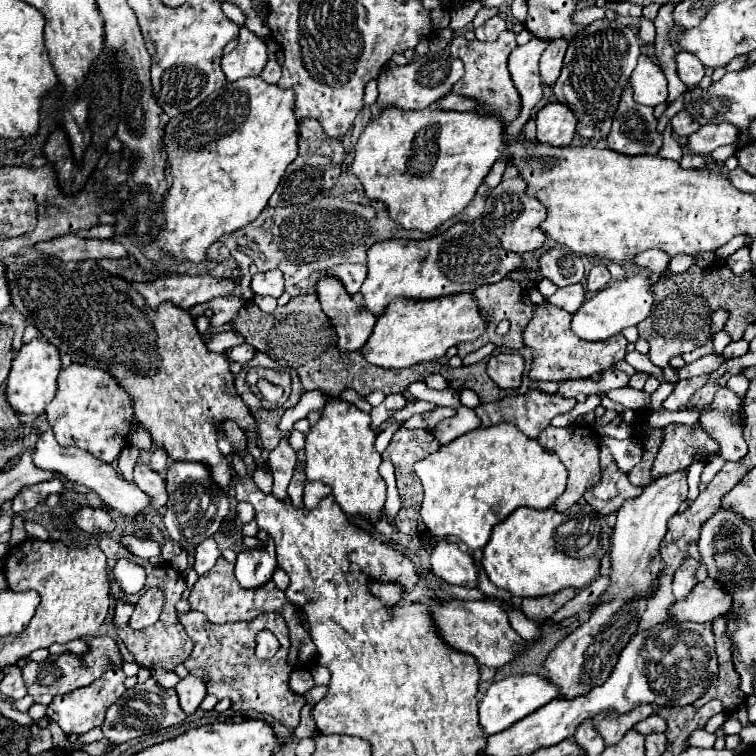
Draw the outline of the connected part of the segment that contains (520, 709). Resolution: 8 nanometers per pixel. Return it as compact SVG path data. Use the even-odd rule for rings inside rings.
M519 674L519 676L509 676L505 680L493 682L485 694L485 698L479 702L479 724L485 732L485 736L503 732L505 728L513 726L521 718L529 716L531 712L539 710L547 702L559 696L557 686L553 686L549 680L535 676L535 674Z

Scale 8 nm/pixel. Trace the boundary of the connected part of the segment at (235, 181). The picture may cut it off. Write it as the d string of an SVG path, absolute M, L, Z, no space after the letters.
M241 78L227 82L221 90L207 96L195 110L179 114L165 128L165 150L171 164L173 186L163 196L165 228L159 238L145 244L143 254L149 260L159 258L159 250L181 260L201 262L205 250L221 236L247 226L267 206L271 194L279 186L285 168L297 158L297 118L293 114L293 90L281 90L277 84L267 84L263 78Z

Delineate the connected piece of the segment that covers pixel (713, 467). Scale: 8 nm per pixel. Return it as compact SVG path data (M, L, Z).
M713 456L709 462L707 462L707 466L703 468L703 474L701 474L701 482L705 482L705 484L709 484L709 480L723 468L723 464L725 464L725 460L721 460L721 456Z

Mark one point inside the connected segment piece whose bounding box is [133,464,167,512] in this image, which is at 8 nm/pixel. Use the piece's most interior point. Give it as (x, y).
(153, 484)

